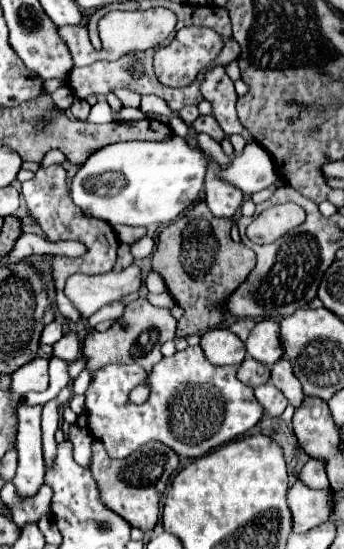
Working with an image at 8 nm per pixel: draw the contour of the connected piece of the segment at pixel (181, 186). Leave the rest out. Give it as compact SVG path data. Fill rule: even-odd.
M169 135L163 141L127 141L107 145L101 151L95 151L85 165L77 171L71 181L71 197L73 203L87 215L95 219L103 219L111 225L133 225L133 227L149 227L159 223L173 221L183 209L203 199L205 191L205 175L211 159L195 145L191 145L185 137Z

